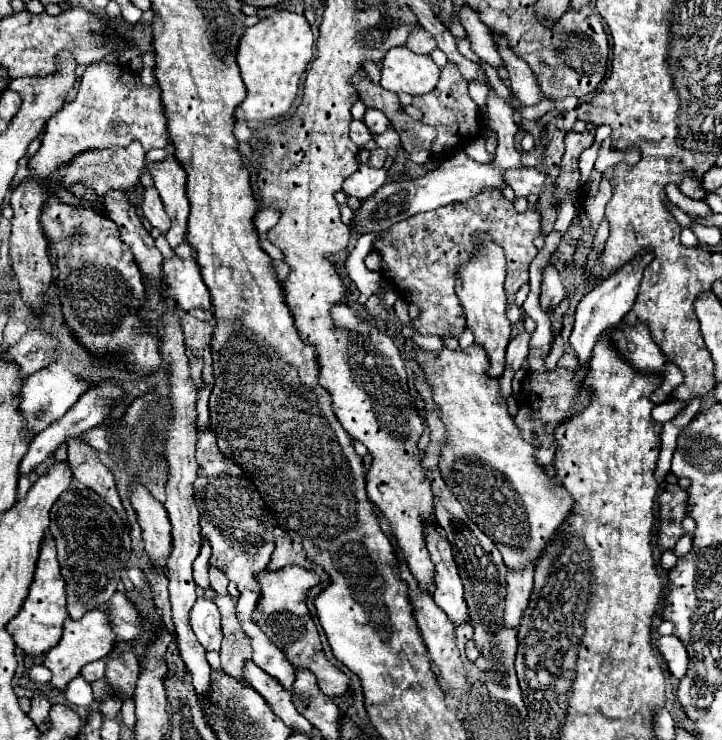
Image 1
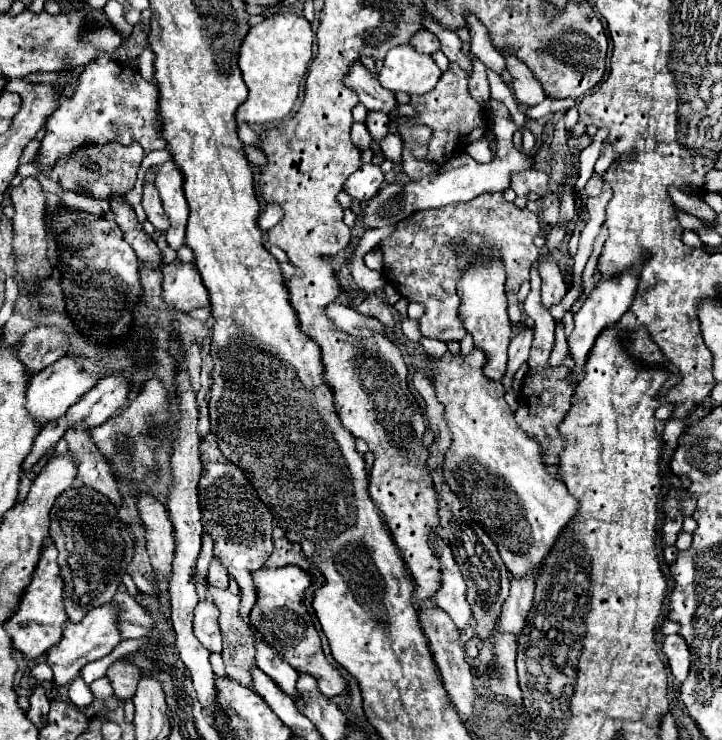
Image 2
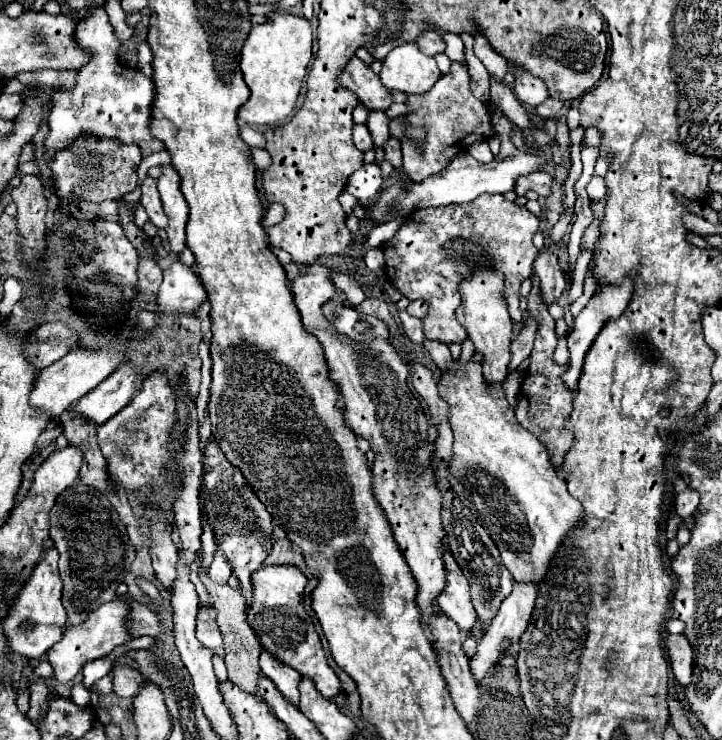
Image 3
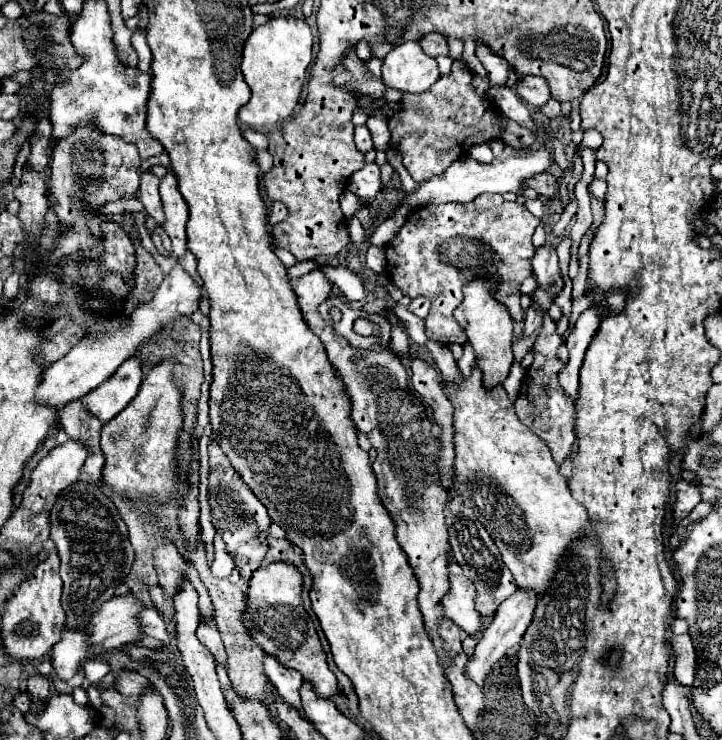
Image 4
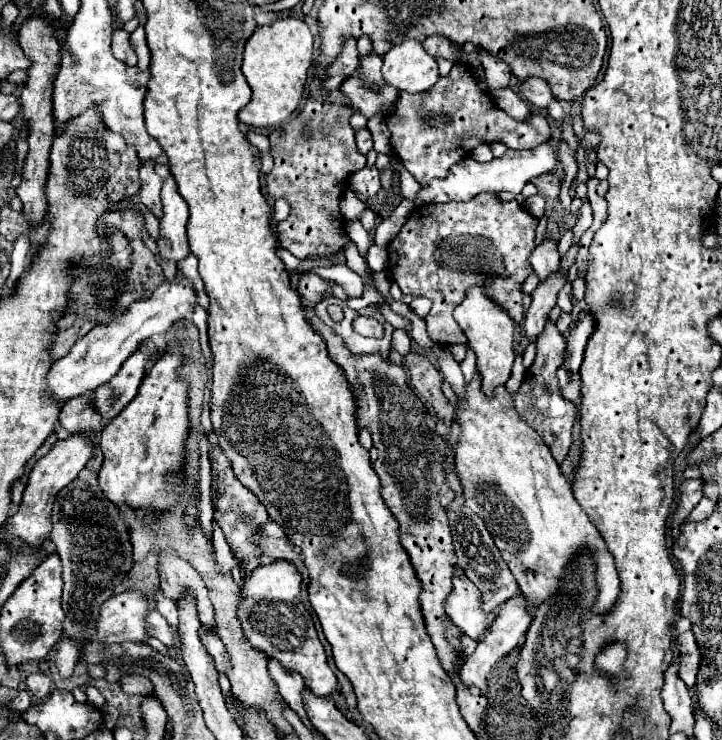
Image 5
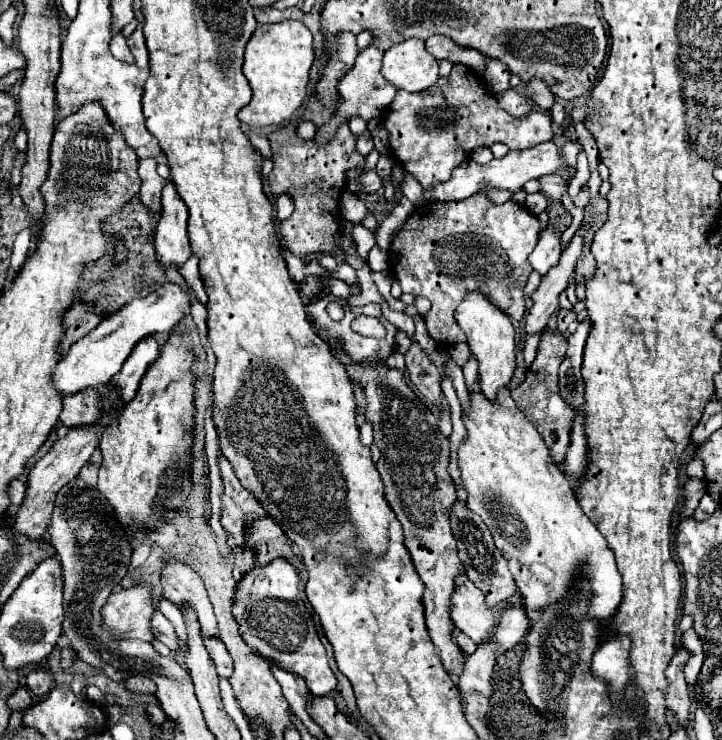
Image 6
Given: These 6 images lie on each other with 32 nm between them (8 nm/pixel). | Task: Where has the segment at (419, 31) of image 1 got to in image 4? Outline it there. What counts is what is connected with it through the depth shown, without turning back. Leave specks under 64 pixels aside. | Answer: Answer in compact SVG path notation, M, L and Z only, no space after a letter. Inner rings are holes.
M436 32L424 36L424 38L420 40L420 46L422 46L422 50L424 50L428 56L432 56L432 58L436 58L436 56L450 56L450 52L448 52L448 40L446 40L444 36L436 34Z

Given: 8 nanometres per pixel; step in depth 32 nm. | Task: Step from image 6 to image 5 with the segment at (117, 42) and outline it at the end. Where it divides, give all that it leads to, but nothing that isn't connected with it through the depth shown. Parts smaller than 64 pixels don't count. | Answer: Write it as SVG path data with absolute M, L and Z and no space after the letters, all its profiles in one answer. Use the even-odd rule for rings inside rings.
M112 24L112 28L114 28L114 36L112 36L112 54L114 54L118 60L128 62L130 66L134 66L134 64L136 64L136 54L134 54L134 50L132 50L130 44L128 44L130 34L124 32L122 26L116 28L116 24Z

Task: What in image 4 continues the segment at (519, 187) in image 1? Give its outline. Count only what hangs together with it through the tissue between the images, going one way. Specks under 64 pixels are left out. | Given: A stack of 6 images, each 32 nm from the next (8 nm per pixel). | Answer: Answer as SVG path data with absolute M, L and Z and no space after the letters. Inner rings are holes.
M544 172L544 174L536 174L536 176L528 178L524 182L524 188L526 186L532 186L542 198L550 200L556 194L556 190L558 190L558 178L552 176L552 174L548 174L548 172Z

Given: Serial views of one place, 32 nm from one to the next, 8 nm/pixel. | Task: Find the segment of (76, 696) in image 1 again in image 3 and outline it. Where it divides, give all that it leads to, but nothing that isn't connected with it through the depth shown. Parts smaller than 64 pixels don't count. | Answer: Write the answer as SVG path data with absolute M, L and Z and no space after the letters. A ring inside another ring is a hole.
M76 684L76 686L71 689L70 698L80 707L88 707L91 701L89 689L84 688L82 684Z

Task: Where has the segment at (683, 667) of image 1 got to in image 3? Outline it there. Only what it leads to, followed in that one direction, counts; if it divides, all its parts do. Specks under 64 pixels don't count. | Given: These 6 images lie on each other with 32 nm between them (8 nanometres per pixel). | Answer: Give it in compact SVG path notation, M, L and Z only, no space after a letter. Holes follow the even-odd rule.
M684 634L680 636L668 636L666 638L666 648L670 654L672 662L694 662L694 650L688 642L688 638L684 638Z

